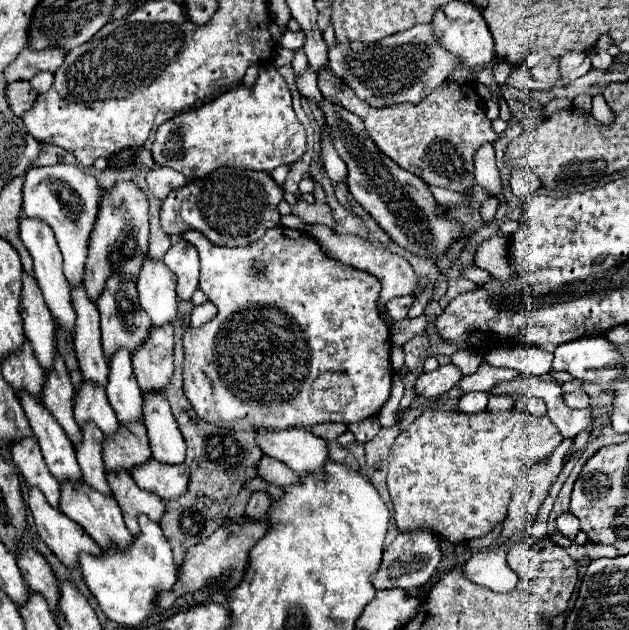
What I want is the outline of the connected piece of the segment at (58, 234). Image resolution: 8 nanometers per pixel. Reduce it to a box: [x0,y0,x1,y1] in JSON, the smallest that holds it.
[23,164,103,286]

